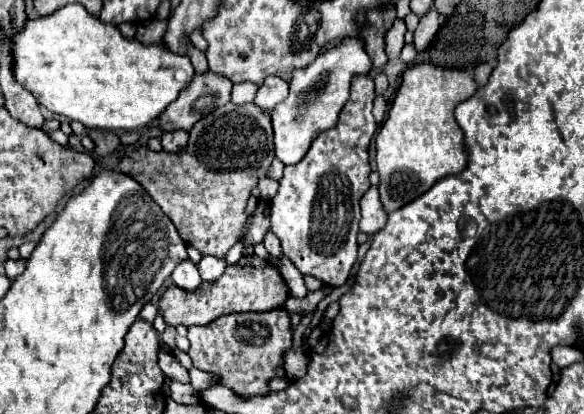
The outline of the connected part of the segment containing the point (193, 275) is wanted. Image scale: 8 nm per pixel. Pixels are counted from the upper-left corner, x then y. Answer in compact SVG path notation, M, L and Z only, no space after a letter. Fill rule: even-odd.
M190 258L182 260L182 262L174 268L172 280L174 280L174 284L176 284L178 288L184 288L184 290L192 290L192 288L196 288L196 286L202 284L202 278L200 278L200 274L198 274L198 268L196 268L196 264L194 264Z

